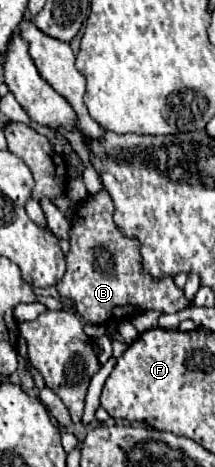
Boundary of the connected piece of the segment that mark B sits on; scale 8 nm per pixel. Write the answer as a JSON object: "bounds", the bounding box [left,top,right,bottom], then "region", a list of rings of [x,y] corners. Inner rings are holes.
{"bounds":[58,190,190,324],"region":[[[100,190],[94,196],[88,196],[84,204],[76,208],[78,220],[70,230],[70,252],[66,256],[66,274],[58,282],[58,294],[64,298],[70,298],[88,324],[104,324],[104,322],[122,322],[130,320],[134,314],[144,310],[158,310],[158,312],[178,312],[190,306],[190,302],[184,298],[182,290],[176,288],[172,278],[154,280],[140,272],[140,252],[138,252],[138,240],[126,238],[118,232],[114,220],[112,220],[114,204],[106,190]]]}

